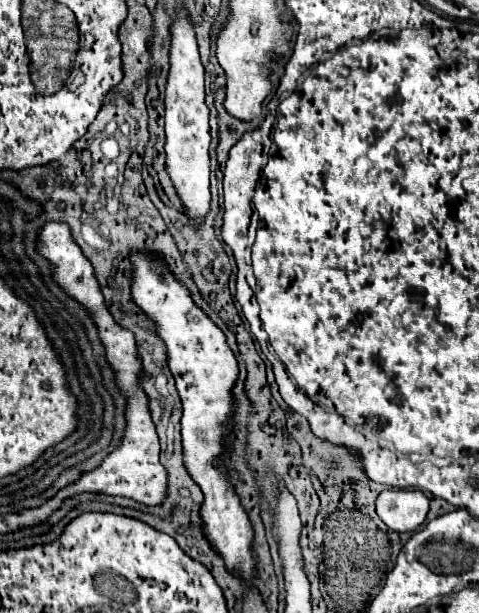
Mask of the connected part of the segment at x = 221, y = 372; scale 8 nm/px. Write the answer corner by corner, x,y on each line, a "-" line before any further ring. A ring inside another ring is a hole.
141,252
133,254
131,260
135,270
131,296
135,304
155,322
157,334
167,346
169,368
181,396
183,458
185,468
189,468
189,474
197,480
197,484
201,484
205,494
205,504
201,506
205,536
209,536
209,542
217,554
221,554
229,572
241,576
243,580
251,580
255,574
255,558
251,554
253,526
241,504
237,504
233,488
229,488
229,484
225,484
225,476
219,474
225,472
225,468
217,468
217,460
223,452
223,438
231,434
231,426
227,422
233,416
231,390
239,374
237,360
225,342
225,334
203,314
203,310
191,300
189,290
177,282
163,264
149,260

